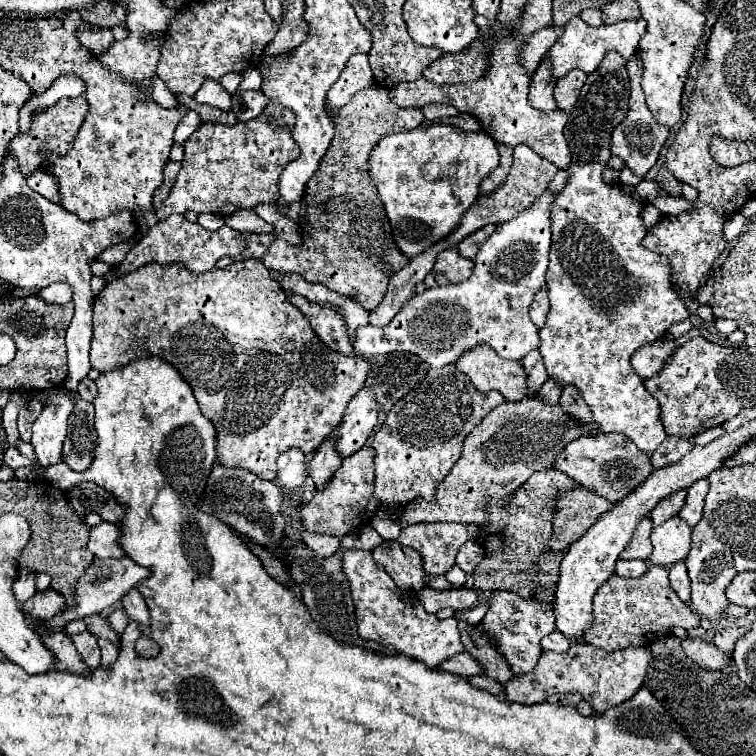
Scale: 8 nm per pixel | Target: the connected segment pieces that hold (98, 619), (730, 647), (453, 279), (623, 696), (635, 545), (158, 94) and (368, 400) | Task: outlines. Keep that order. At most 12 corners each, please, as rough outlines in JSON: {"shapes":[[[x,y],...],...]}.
{"shapes":[[[102,616],[86,618],[88,630],[96,638],[120,644],[120,636]],[[740,626],[722,628],[712,644],[732,654],[734,644],[746,630]],[[458,248],[440,252],[426,286],[458,284],[474,262]],[[576,643],[506,684],[510,702],[580,692],[598,714],[638,692],[648,648]],[[642,518],[620,560],[648,558],[652,520]],[[158,76],[152,80],[154,102],[160,108],[178,108],[174,94]],[[372,390],[350,400],[338,428],[340,458],[366,444],[378,408]]]}

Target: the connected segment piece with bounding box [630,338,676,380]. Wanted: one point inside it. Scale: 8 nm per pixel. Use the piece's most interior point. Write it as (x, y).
(647, 360)

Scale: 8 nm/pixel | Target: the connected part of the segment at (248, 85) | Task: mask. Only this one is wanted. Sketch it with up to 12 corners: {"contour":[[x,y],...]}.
{"contour":[[258,68],[243,73],[240,90],[258,90],[262,84]]}

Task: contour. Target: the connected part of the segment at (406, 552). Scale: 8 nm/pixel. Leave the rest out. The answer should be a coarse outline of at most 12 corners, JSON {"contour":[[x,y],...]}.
{"contour":[[396,540],[372,550],[374,560],[402,590],[426,584],[420,554]]}

